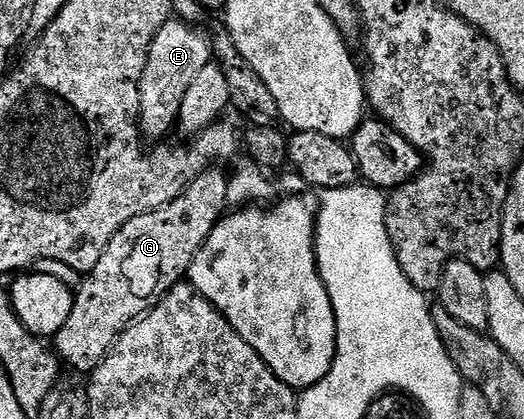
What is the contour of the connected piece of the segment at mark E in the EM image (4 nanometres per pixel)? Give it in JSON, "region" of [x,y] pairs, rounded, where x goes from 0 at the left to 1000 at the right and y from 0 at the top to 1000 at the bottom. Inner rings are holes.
{"region":[[[323,48],[302,67],[302,86],[294,86],[294,105],[286,105],[279,162],[267,193],[267,315],[277,332],[319,332],[313,327],[338,298],[342,260],[363,200],[378,172],[406,146],[399,84],[380,81],[378,72],[372,60]]]}

